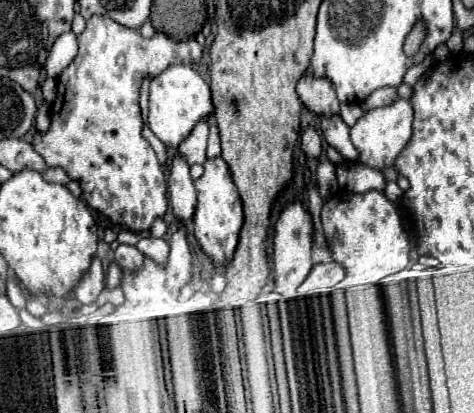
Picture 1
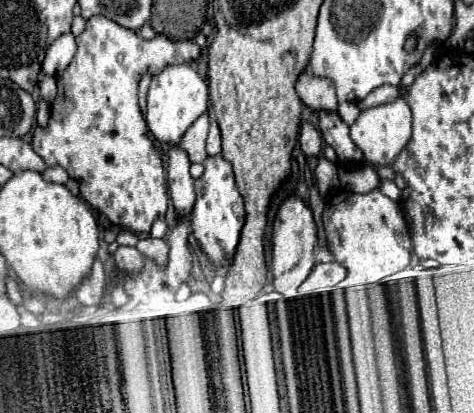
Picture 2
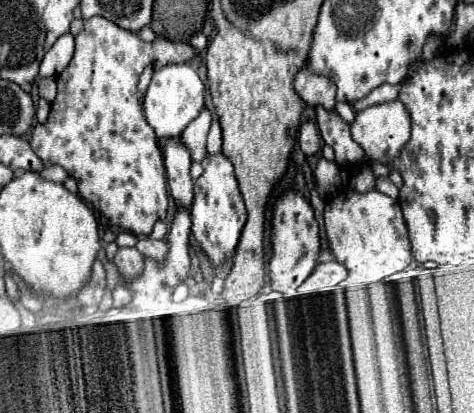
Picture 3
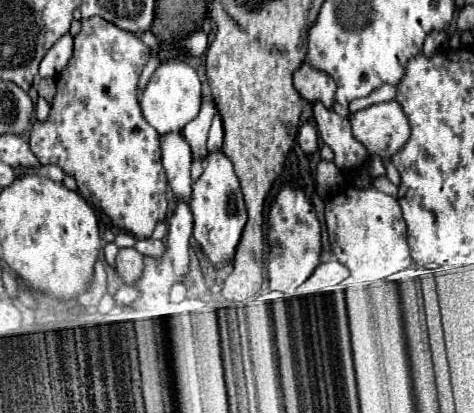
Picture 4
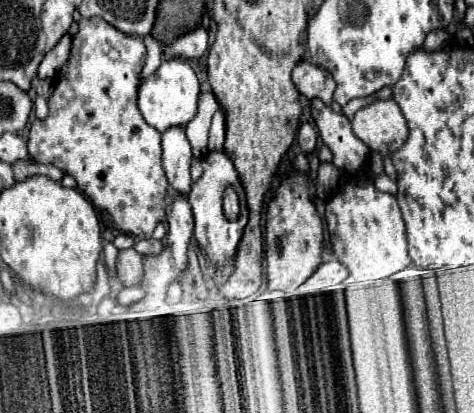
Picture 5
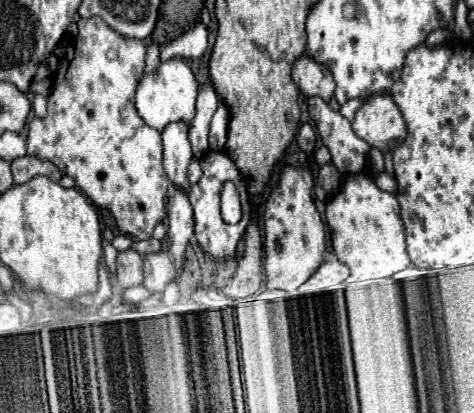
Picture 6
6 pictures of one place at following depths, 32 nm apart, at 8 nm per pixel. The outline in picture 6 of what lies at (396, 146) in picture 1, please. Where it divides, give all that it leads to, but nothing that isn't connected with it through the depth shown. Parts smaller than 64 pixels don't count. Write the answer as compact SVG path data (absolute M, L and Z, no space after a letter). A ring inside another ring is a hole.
M386 92L372 94L362 102L352 128L362 140L382 152L394 150L408 134L400 108Z

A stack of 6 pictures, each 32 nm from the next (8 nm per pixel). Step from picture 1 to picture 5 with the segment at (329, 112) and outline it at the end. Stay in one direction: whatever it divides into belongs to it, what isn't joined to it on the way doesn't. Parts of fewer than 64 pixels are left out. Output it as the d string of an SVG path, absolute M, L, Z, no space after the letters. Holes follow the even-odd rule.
M300 60L292 70L292 82L296 84L298 92L304 94L308 100L320 98L324 104L332 102L336 82L326 68L316 66L308 60Z

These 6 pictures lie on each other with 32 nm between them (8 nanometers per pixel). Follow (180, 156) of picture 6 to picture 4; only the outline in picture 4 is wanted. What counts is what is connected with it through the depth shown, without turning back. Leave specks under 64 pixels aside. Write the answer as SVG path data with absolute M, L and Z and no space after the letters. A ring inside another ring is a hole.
M168 132L162 136L162 164L168 176L168 184L180 200L190 200L192 180L190 180L190 162L192 152L182 132Z

